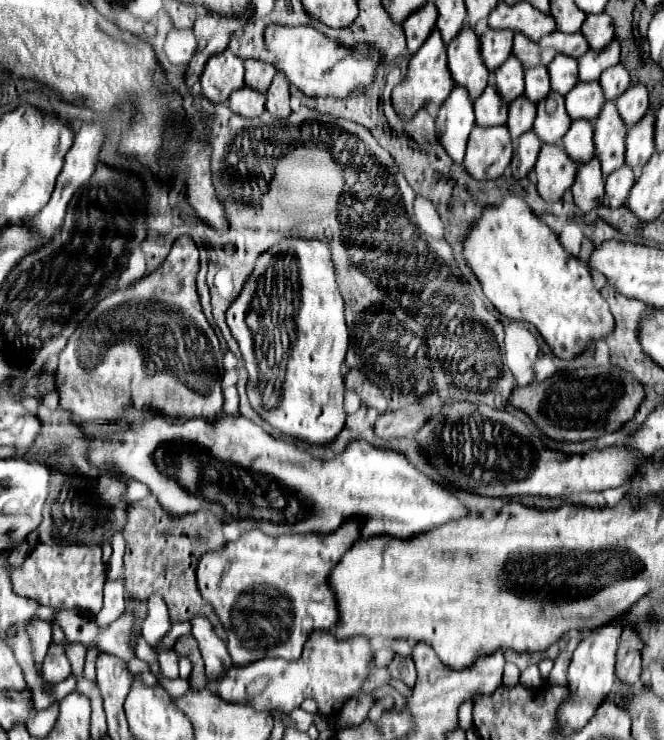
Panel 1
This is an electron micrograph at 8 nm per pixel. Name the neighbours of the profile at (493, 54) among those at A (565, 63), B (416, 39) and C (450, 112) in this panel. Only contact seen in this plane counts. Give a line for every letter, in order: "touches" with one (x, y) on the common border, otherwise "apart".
A: apart
B: apart
C: apart

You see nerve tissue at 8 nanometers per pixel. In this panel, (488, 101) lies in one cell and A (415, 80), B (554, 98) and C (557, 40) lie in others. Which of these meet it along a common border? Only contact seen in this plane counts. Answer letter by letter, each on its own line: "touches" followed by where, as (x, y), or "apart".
A: apart
B: apart
C: apart

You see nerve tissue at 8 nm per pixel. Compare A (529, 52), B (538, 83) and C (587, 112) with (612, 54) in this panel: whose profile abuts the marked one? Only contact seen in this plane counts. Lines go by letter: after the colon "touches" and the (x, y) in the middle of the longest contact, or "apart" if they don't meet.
A: apart
B: apart
C: touches (588, 80)

